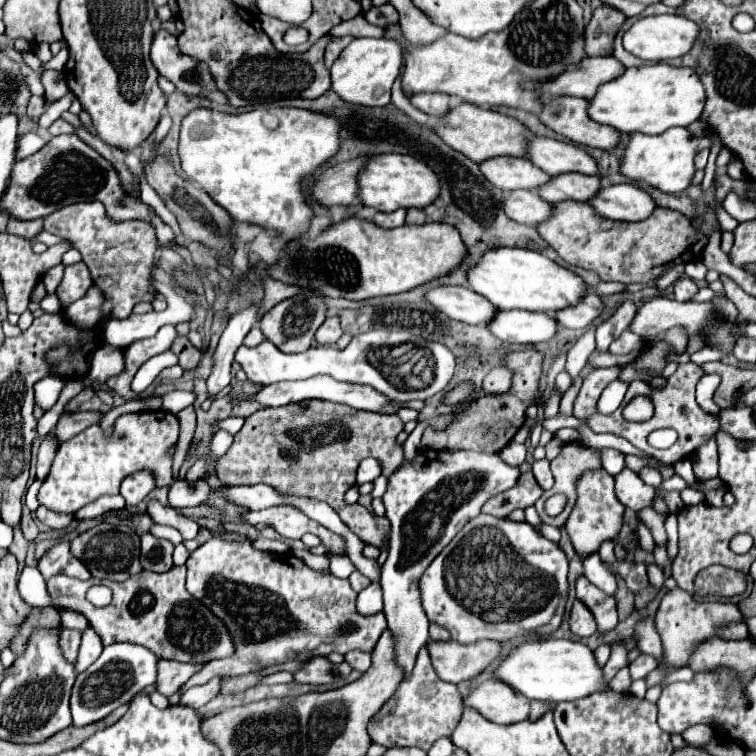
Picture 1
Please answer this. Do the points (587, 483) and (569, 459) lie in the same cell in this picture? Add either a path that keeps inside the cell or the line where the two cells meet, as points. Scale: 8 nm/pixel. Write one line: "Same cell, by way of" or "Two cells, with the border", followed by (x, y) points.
Two cells, with the border (565, 526), (566, 520), (576, 501), (575, 483), (578, 481), (579, 475), (582, 475), (583, 471), (601, 469)

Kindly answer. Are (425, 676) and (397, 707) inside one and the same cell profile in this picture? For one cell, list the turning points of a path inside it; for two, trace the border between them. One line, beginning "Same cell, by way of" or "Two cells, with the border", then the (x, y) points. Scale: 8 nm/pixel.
Same cell, by way of (409, 691)

